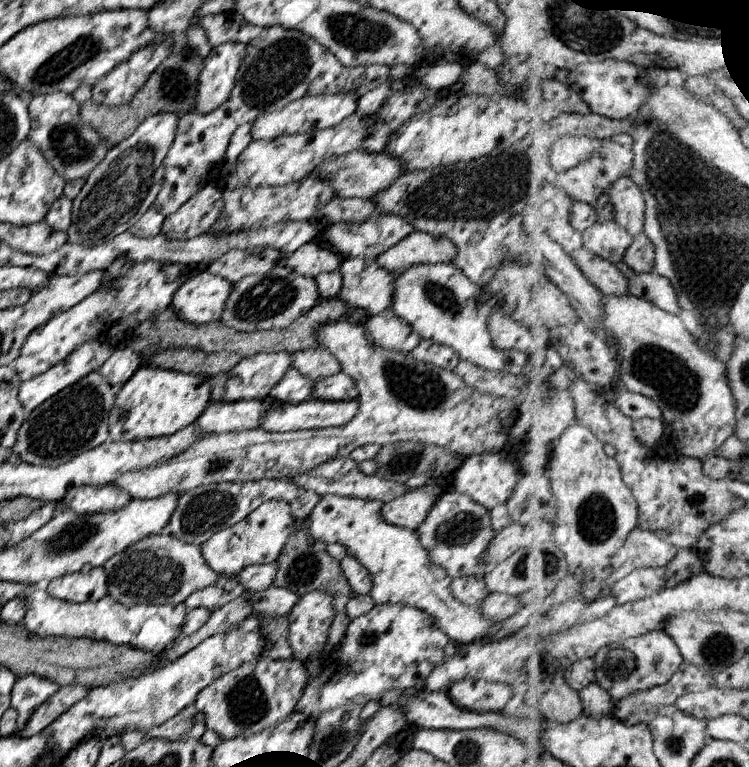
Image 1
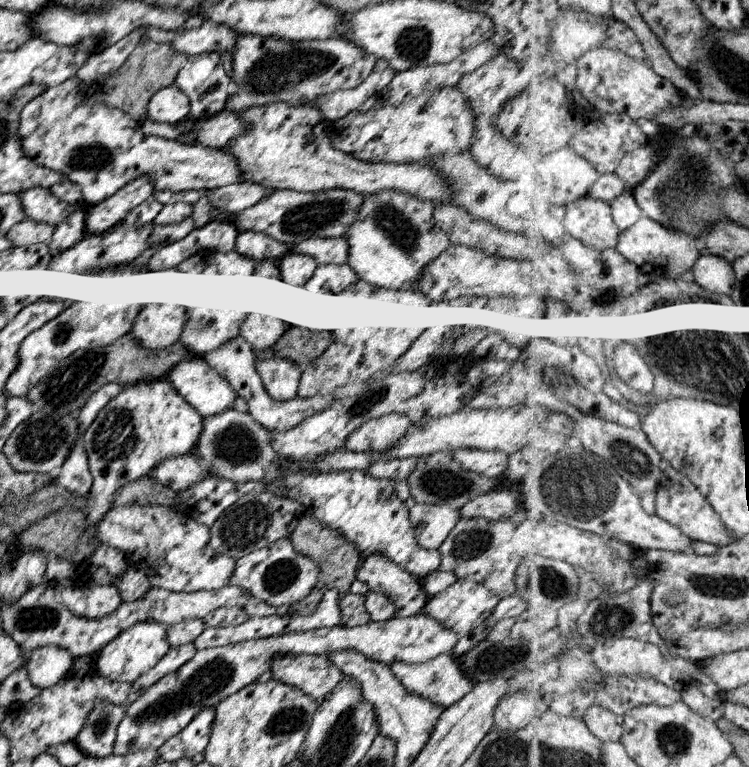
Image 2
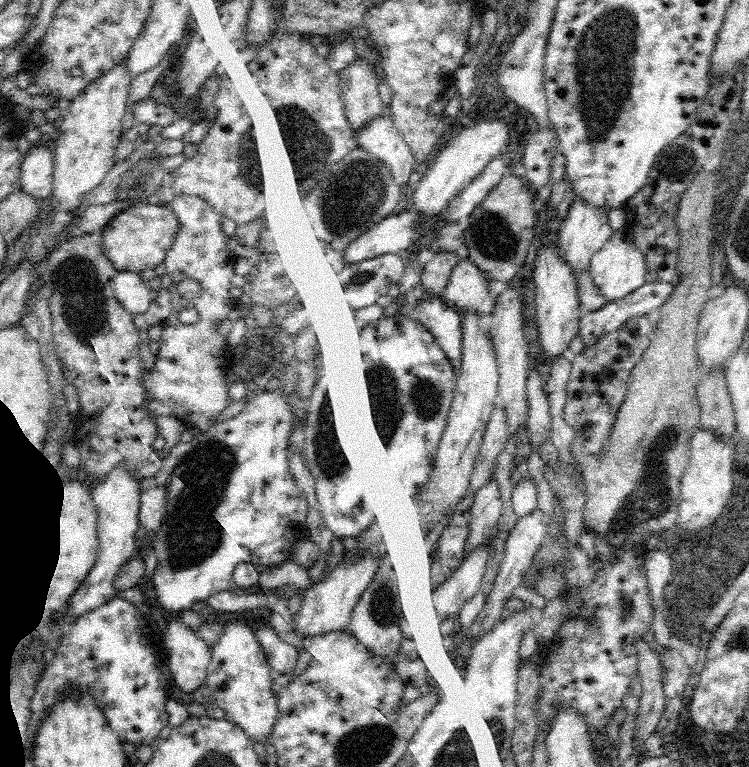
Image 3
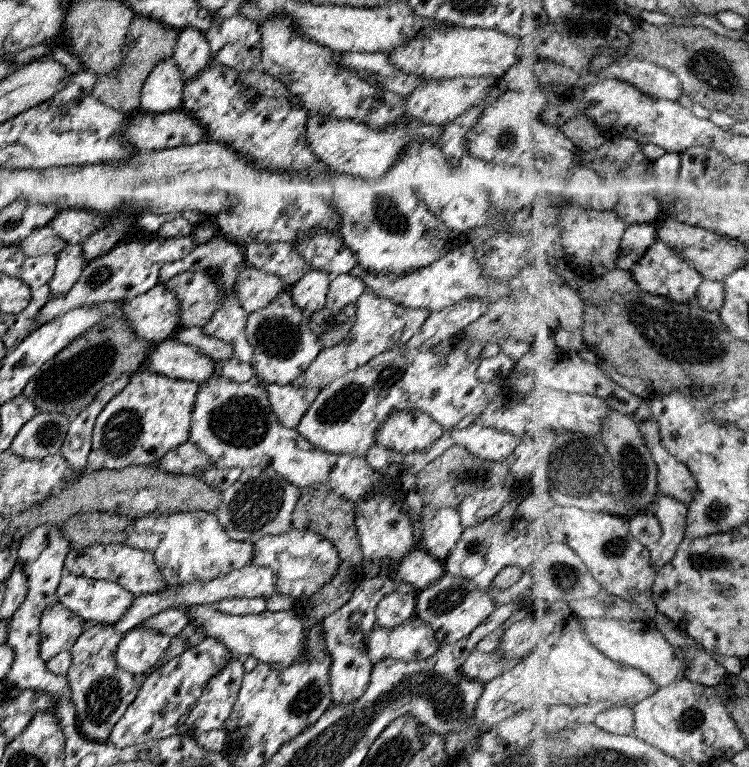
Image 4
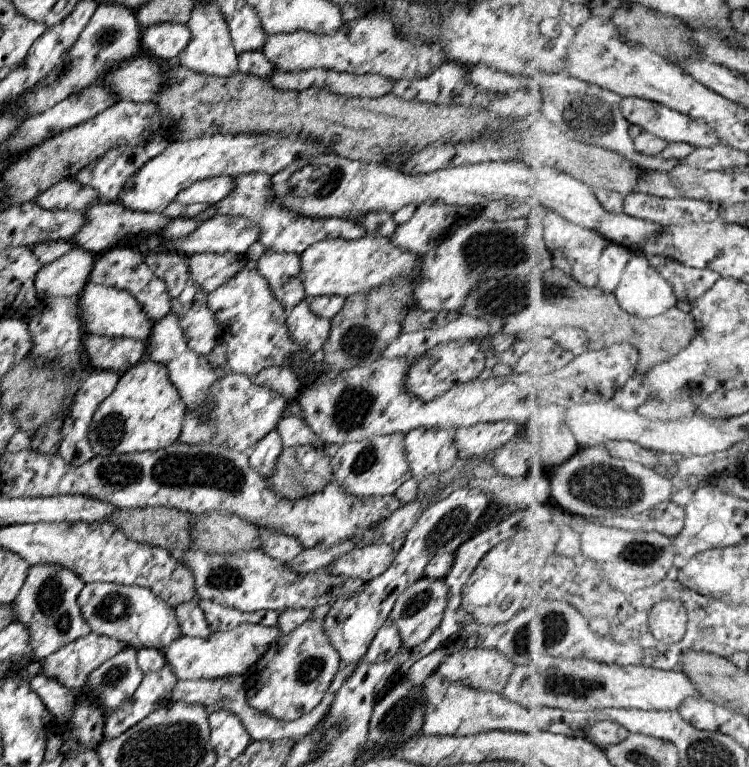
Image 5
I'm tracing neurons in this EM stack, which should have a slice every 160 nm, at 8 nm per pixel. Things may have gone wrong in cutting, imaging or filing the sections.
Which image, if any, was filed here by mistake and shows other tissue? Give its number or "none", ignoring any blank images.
3

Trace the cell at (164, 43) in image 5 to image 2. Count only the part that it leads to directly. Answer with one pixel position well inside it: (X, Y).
(170, 106)

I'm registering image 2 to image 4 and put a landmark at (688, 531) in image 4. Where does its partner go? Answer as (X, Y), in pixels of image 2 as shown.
(686, 551)

